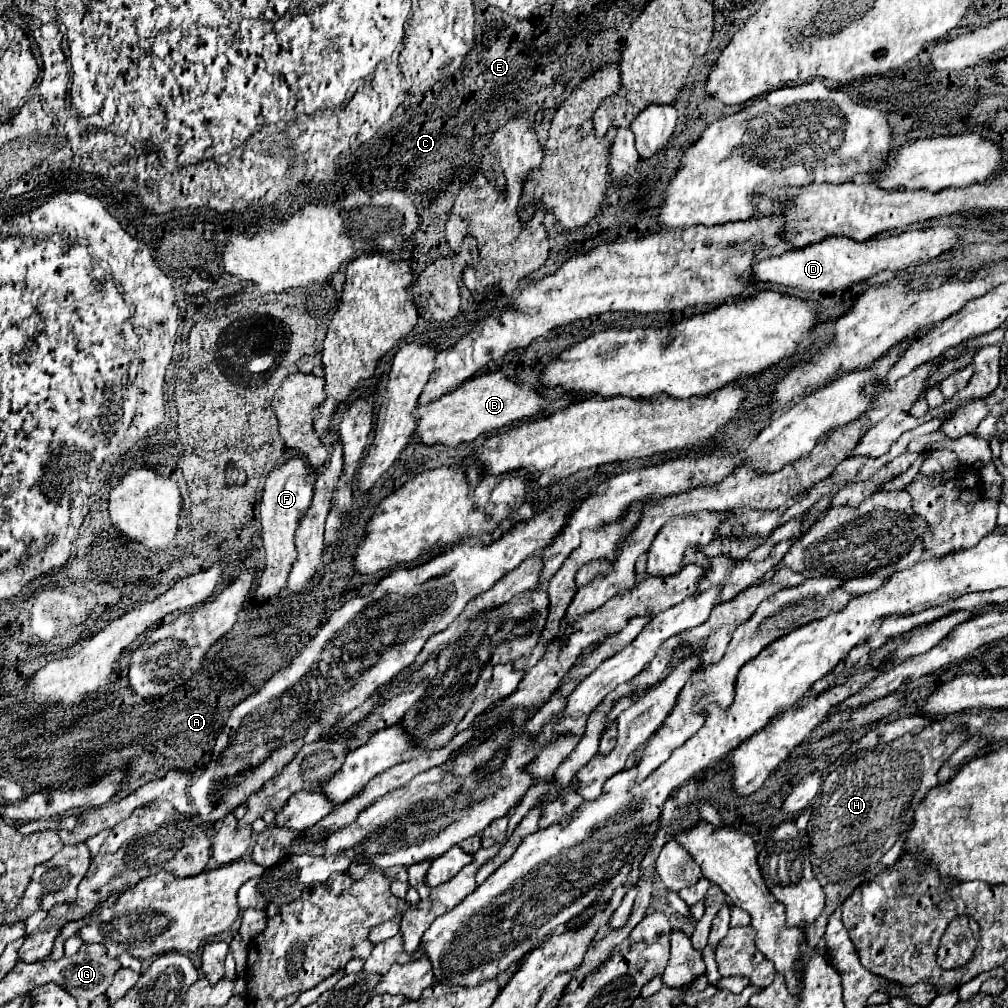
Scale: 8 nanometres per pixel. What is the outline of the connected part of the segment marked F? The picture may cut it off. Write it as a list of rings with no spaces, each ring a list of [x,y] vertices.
[[[291,458],[277,470],[273,470],[267,476],[263,502],[261,502],[261,526],[263,526],[263,548],[265,548],[265,566],[261,570],[261,576],[257,580],[255,598],[259,602],[265,602],[273,596],[277,596],[289,578],[291,566],[297,560],[297,548],[295,548],[295,532],[299,526],[299,518],[311,508],[313,498],[313,484],[315,484],[315,470],[311,470],[301,458]]]

